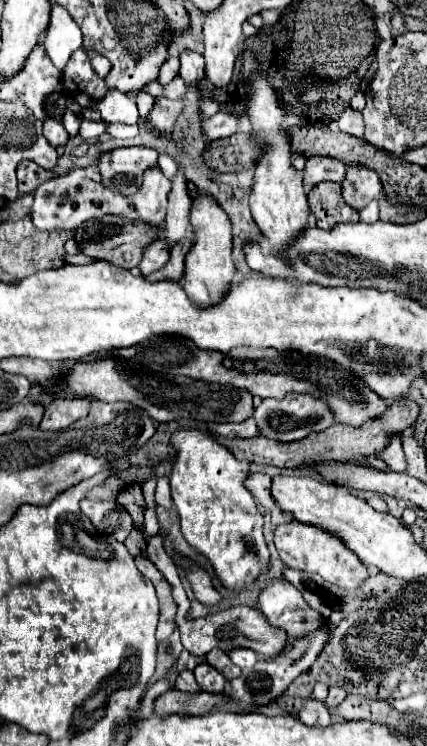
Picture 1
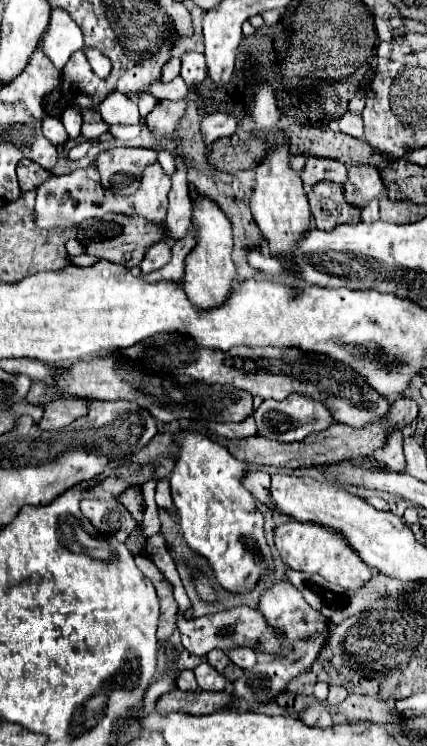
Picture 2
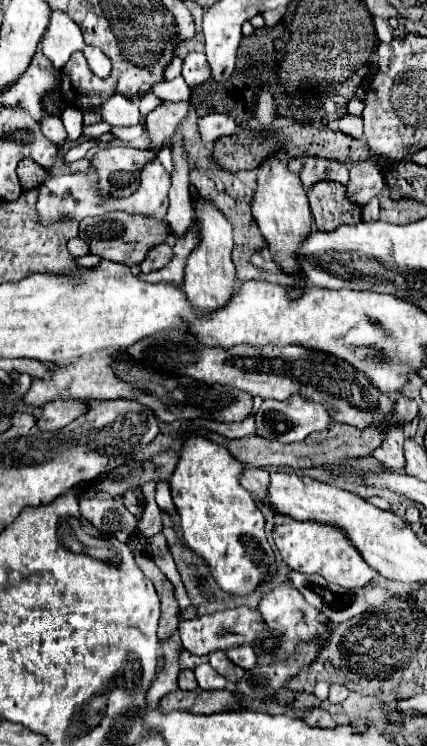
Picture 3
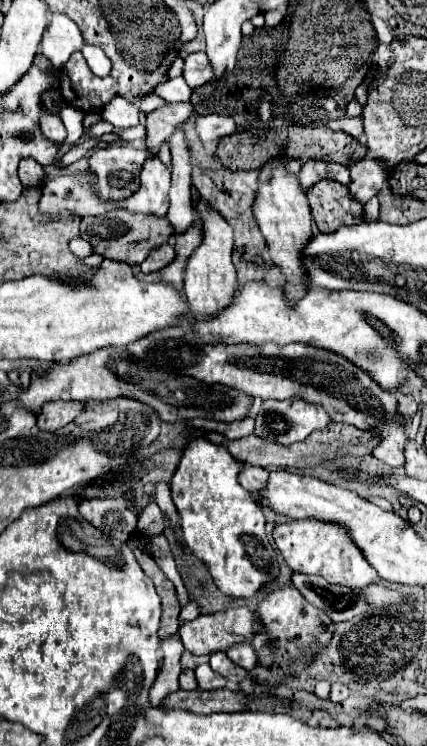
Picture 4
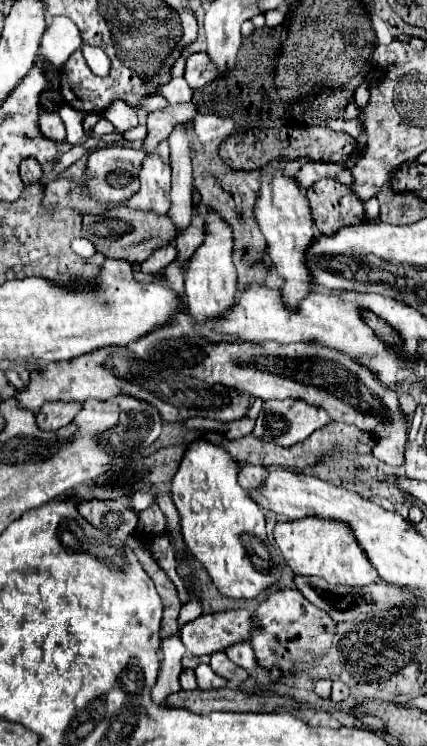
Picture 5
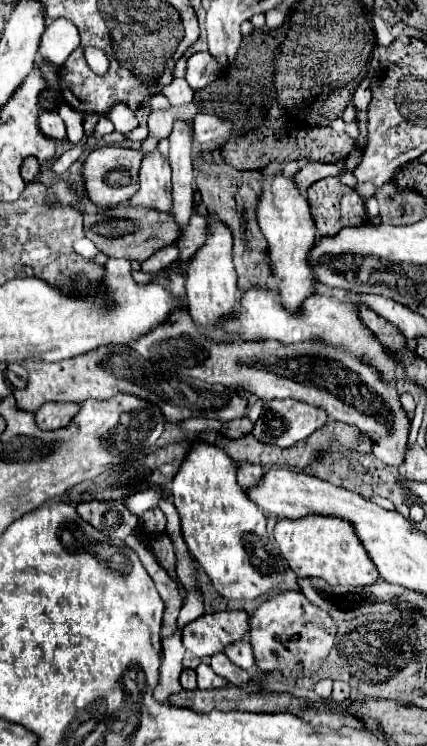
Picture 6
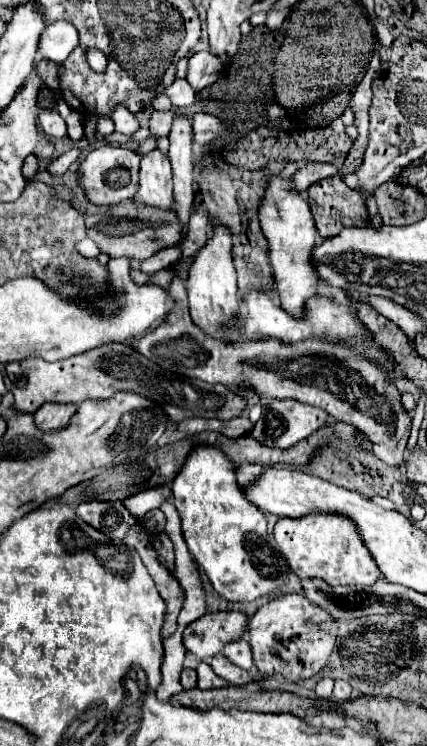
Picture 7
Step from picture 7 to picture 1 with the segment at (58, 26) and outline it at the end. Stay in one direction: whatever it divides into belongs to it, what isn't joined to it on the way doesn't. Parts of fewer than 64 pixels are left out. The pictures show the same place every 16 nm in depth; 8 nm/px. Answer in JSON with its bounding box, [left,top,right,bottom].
[44,6,82,70]

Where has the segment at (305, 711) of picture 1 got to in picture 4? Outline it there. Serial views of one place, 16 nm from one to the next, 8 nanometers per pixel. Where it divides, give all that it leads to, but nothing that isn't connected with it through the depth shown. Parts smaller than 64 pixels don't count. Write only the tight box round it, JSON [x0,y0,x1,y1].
[308,710,338,728]

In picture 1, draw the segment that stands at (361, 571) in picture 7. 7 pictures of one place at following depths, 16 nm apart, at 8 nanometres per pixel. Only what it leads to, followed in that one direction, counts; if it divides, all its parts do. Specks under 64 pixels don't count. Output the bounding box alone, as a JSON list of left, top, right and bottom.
[274,520,370,590]

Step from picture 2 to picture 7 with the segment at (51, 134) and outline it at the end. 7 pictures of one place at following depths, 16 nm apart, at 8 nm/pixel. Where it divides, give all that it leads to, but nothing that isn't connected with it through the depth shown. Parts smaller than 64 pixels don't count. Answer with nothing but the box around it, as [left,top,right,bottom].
[38,110,66,138]

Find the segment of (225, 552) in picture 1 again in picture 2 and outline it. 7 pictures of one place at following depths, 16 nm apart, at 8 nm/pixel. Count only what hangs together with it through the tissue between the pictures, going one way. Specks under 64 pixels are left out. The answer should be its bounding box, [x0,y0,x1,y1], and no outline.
[170,432,274,594]

